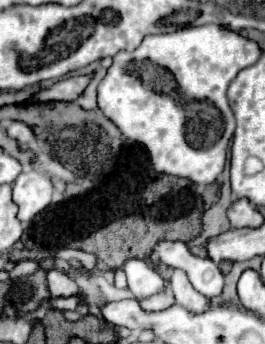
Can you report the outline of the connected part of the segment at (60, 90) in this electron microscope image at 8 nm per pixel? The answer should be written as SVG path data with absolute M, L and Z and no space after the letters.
M84 74L84 76L72 76L72 78L64 78L52 86L40 88L30 100L22 102L20 106L26 104L44 104L44 102L74 102L88 86L88 82L92 80L92 74Z

